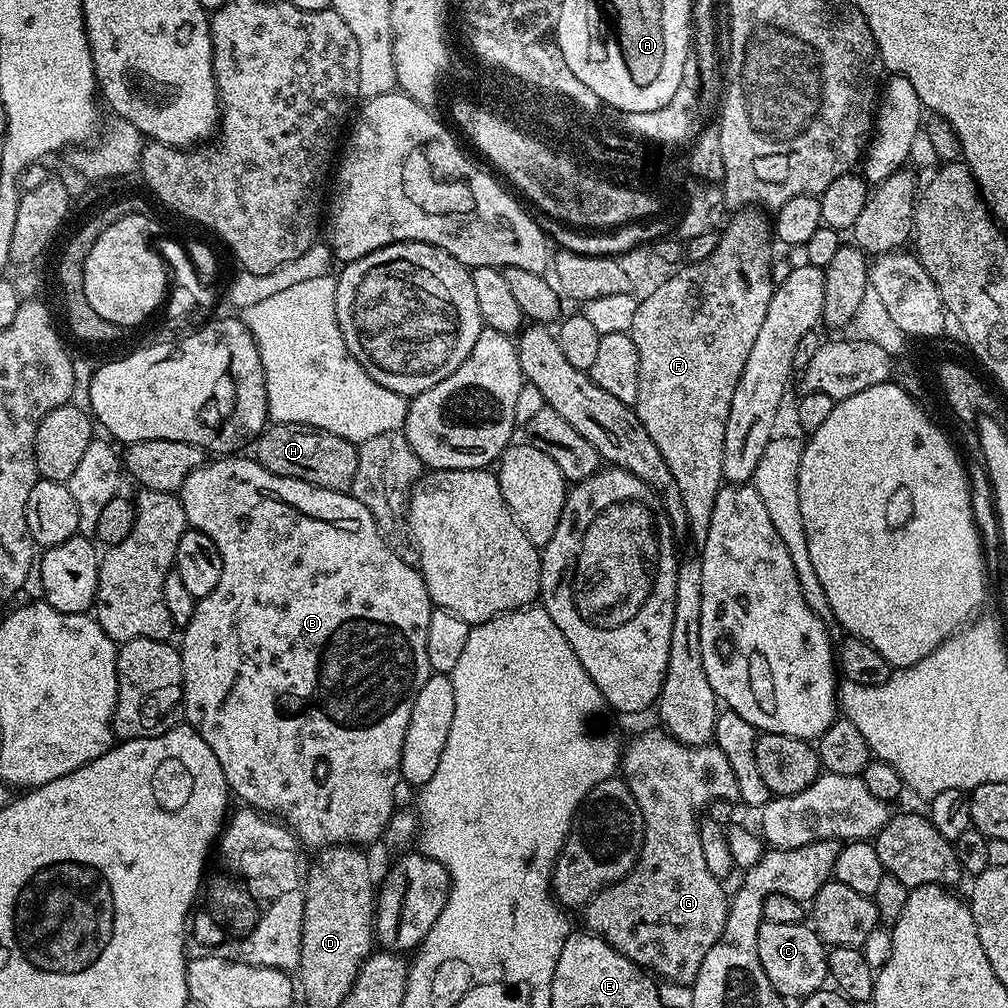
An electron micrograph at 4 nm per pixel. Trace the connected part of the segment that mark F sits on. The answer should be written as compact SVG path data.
M745 206L731 213L732 217L725 228L719 231L717 249L704 261L685 263L677 270L668 282L659 286L654 294L639 301L637 312L634 314L630 335L638 350L638 394L634 411L639 418L646 434L653 439L655 446L661 451L666 465L678 482L679 493L682 494L683 505L686 506L686 517L689 519L689 534L691 543L703 546L706 534L710 530L710 518L714 514L714 498L718 498L722 485L725 483L722 470L722 446L726 434L726 418L730 414L730 402L734 398L734 390L738 386L738 378L742 378L742 370L746 366L746 358L750 358L750 349L754 346L754 338L758 338L758 329L762 327L762 318L766 318L766 310L770 306L773 285L771 282L771 266L774 253L770 248L772 243L772 226L768 217Z

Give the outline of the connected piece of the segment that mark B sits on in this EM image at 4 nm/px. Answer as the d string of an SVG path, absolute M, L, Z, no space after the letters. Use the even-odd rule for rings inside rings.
M224 454L219 458L212 458L200 464L186 478L186 482L182 482L178 493L180 504L184 507L184 513L189 525L197 532L205 532L214 542L214 546L218 546L218 554L222 558L222 574L218 578L218 586L214 586L214 590L210 594L197 599L194 614L187 626L182 629L184 641L179 641L178 644L180 657L182 658L182 670L184 671L182 716L183 719L184 716L188 719L185 720L187 727L196 731L202 738L202 742L206 742L206 746L210 746L210 750L214 750L214 758L218 758L218 766L222 766L222 774L226 774L226 782L228 783L231 795L233 797L241 796L244 799L243 803L247 807L255 808L261 814L267 814L272 818L279 818L287 827L292 829L292 833L296 835L297 841L305 849L316 848L315 850L323 850L325 848L332 848L336 844L368 846L364 844L372 844L379 836L381 839L387 833L388 824L398 808L398 805L396 805L396 787L401 787L402 784L400 779L402 742L406 738L406 726L410 726L410 710L414 710L414 698L418 698L418 690L422 690L422 686L426 686L428 677L433 675L430 658L426 658L426 629L430 627L430 614L434 605L424 585L423 576L420 575L413 565L402 562L402 558L398 558L398 554L394 554L390 550L390 546L382 538L382 534L378 530L376 519L370 514L370 510L366 510L366 506L362 506L362 502L355 500L348 492L326 490L325 488L314 486L310 482L302 482L294 478L279 476L263 468L255 458L248 457L247 460L246 457L240 455L244 454ZM319 760L328 767L324 772L324 777L316 776L316 763Z

